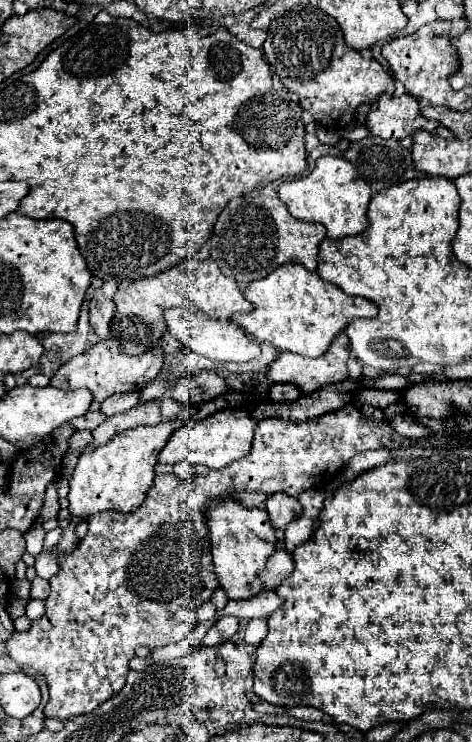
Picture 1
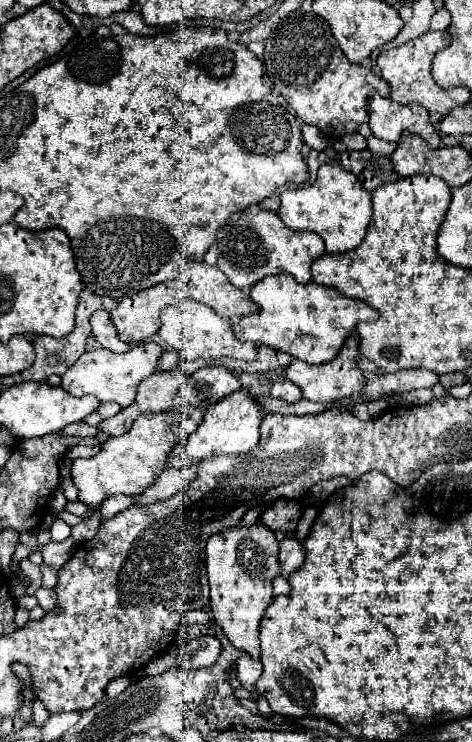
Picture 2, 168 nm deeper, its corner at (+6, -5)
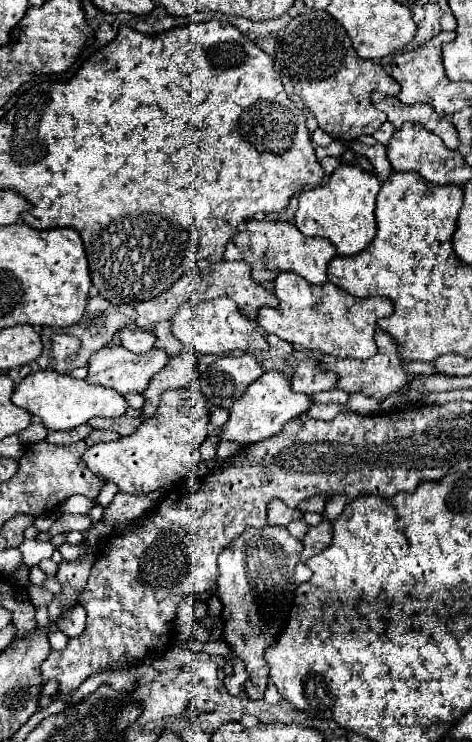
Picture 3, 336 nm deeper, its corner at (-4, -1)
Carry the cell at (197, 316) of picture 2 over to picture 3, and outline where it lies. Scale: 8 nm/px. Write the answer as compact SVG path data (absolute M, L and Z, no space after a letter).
M216 298L214 302L186 302L172 318L172 332L186 348L192 348L197 356L216 354L237 357L249 354L256 358L258 352L266 352L270 348L268 333L256 326L258 312L254 312L254 318L244 316L230 298Z

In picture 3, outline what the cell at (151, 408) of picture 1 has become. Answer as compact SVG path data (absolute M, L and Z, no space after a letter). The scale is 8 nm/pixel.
M184 350L180 356L174 356L168 360L168 364L150 378L148 388L144 392L144 406L142 406L142 420L148 420L156 408L158 408L158 400L160 394L166 390L176 390L176 388L186 388L196 384L196 380L200 378L198 372L198 362L196 362L196 354L190 350Z

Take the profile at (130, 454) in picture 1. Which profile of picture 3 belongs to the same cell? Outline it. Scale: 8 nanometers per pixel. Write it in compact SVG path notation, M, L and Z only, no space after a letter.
M198 388L170 390L160 396L156 414L140 424L134 434L116 442L98 442L82 458L98 478L114 482L120 492L148 494L158 488L170 488L200 464L200 444L208 436L208 420L210 412Z

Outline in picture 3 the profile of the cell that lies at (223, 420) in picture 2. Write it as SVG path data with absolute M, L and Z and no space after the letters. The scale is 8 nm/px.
M276 370L262 374L250 388L246 388L244 396L234 402L230 408L228 422L220 428L220 440L230 440L236 444L254 444L264 438L270 438L282 430L288 420L294 420L298 414L304 414L312 406L312 398L306 394L292 392L290 380Z

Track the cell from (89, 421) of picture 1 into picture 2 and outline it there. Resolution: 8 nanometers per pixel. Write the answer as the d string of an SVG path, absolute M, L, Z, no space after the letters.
M74 422L74 424L66 426L66 428L62 430L62 434L64 434L64 436L90 436L90 438L94 438L94 436L98 434L98 428L88 426L86 422Z

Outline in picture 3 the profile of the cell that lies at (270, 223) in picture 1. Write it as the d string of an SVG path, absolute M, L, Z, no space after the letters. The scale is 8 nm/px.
M250 220L246 224L246 230L240 232L242 242L246 244L244 262L252 266L252 278L256 282L272 282L280 272L296 272L302 278L306 278L310 284L324 284L326 278L326 266L336 256L334 244L326 238L306 238L294 224L288 222L268 222L268 220Z

